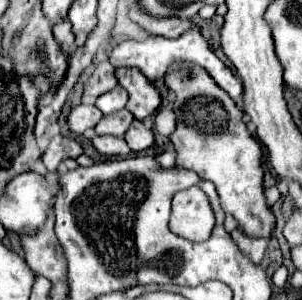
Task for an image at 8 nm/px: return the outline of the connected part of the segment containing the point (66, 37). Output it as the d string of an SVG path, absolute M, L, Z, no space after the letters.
M63 19L61 23L57 23L53 27L53 35L55 35L57 41L63 43L63 47L65 47L67 53L71 53L75 49L75 45L73 45L73 33L71 33L71 23L67 19Z

